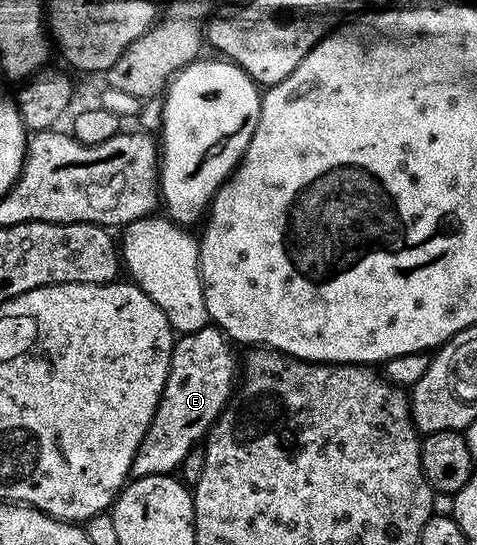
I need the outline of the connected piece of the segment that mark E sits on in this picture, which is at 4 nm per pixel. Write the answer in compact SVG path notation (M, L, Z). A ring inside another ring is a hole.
M213 324L183 334L173 343L166 386L154 418L135 451L129 472L131 479L171 475L179 469L186 454L207 435L229 403L238 378L240 362L231 347L231 341Z

